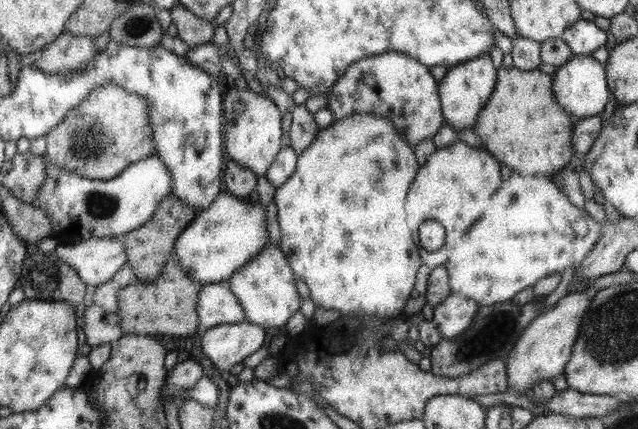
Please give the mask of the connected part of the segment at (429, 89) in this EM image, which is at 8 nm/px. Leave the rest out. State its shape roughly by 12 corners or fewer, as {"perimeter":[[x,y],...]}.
{"perimeter":[[406,53],[358,60],[331,85],[333,121],[390,117],[415,147],[444,125],[439,83]]}

